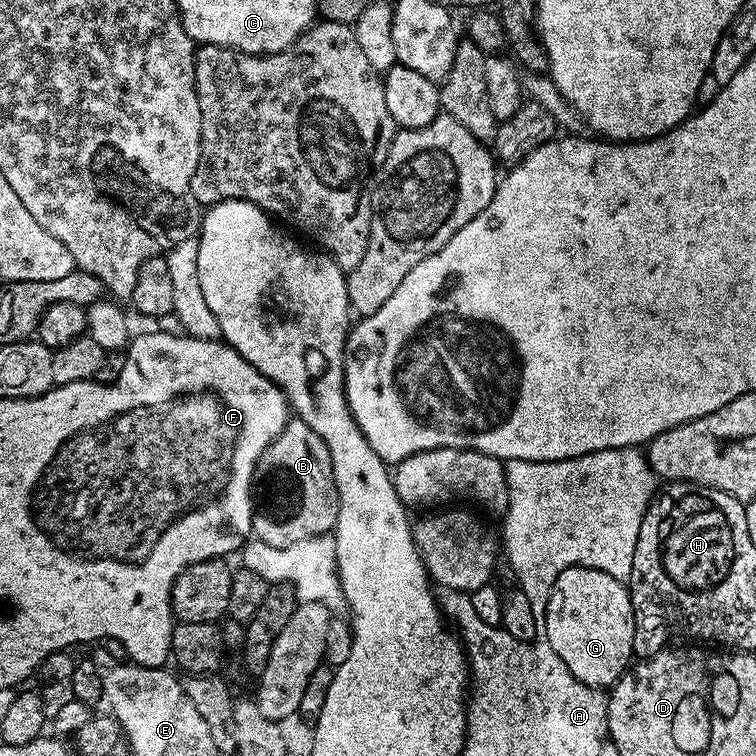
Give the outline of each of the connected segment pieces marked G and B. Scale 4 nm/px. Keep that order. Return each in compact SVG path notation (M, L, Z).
M582 567L564 570L548 596L542 622L544 638L554 652L579 681L592 688L610 688L631 665L636 629L632 597L623 581L604 571Z
M298 418L289 419L288 425L278 434L276 440L266 446L260 463L256 466L254 477L254 496L258 501L258 508L264 511L264 517L253 519L252 536L274 547L286 547L291 543L302 541L302 539L314 538L324 533L331 533L336 527L340 499L332 473L330 462L330 450L326 450L326 442L306 426Z

